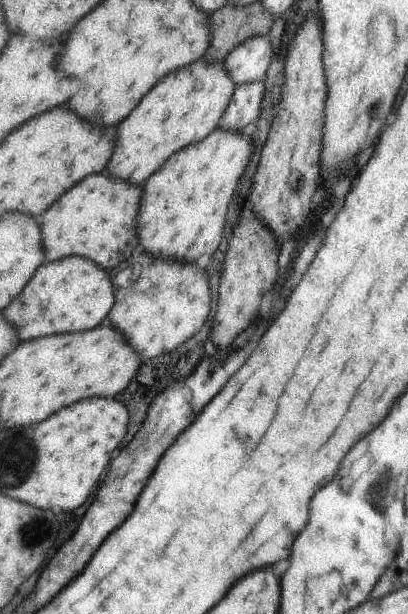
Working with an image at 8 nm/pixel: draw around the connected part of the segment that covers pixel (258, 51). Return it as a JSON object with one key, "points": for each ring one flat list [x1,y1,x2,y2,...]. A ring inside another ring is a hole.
{"points":[[251,36,224,57,223,67,235,85,264,79,272,49,267,36]]}

